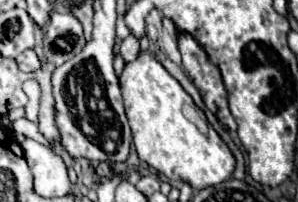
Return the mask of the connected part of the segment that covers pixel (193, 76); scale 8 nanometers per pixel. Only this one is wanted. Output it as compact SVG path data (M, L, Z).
M178 33L178 49L182 53L182 67L188 79L200 91L206 107L218 117L218 121L224 127L228 127L230 131L236 131L236 121L228 109L226 89L222 83L220 69L208 59L200 43L188 33Z

